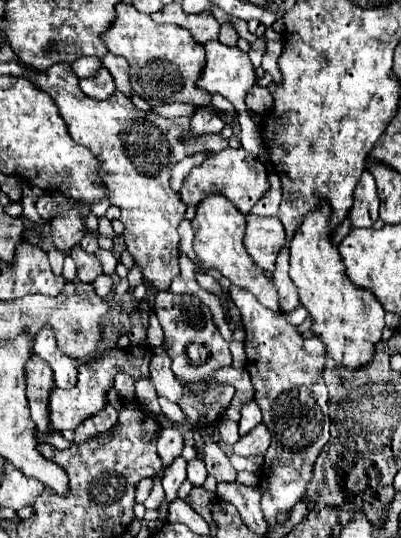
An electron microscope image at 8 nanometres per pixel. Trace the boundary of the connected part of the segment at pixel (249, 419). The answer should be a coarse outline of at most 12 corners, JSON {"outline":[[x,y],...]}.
{"outline":[[252,398],[242,406],[240,434],[262,422],[262,412]]}

